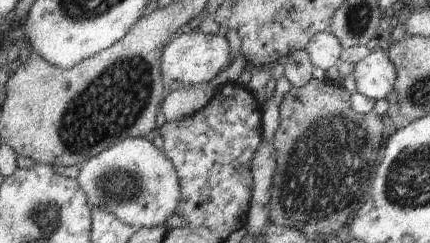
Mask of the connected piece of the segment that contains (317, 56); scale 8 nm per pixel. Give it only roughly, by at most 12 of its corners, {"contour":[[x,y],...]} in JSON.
{"contour":[[331,32],[313,35],[305,50],[313,66],[331,74],[344,48]]}

